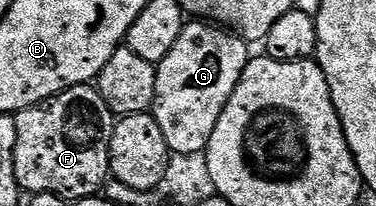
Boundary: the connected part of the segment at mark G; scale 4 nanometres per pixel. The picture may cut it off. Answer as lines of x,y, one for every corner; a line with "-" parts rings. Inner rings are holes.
191,21
184,26
181,37
177,37
177,45
169,49
169,57
165,57
157,65
157,93
153,114
157,125
161,125
161,134
174,154
204,153
209,145
209,137
213,137
213,129
217,129
217,121
237,85
241,81
241,73
247,68
249,54
248,44
238,35
227,29
220,29
207,21

